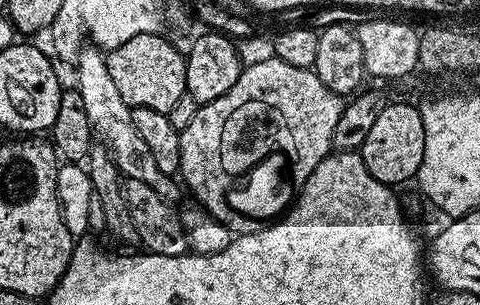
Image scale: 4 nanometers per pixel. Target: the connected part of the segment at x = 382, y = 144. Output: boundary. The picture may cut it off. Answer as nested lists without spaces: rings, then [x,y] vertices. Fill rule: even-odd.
[[[398,101],[388,103],[376,124],[368,131],[368,139],[364,139],[361,147],[364,167],[380,183],[391,187],[399,187],[405,181],[413,182],[418,176],[418,168],[424,159],[424,119],[421,108],[417,104],[405,105]]]

